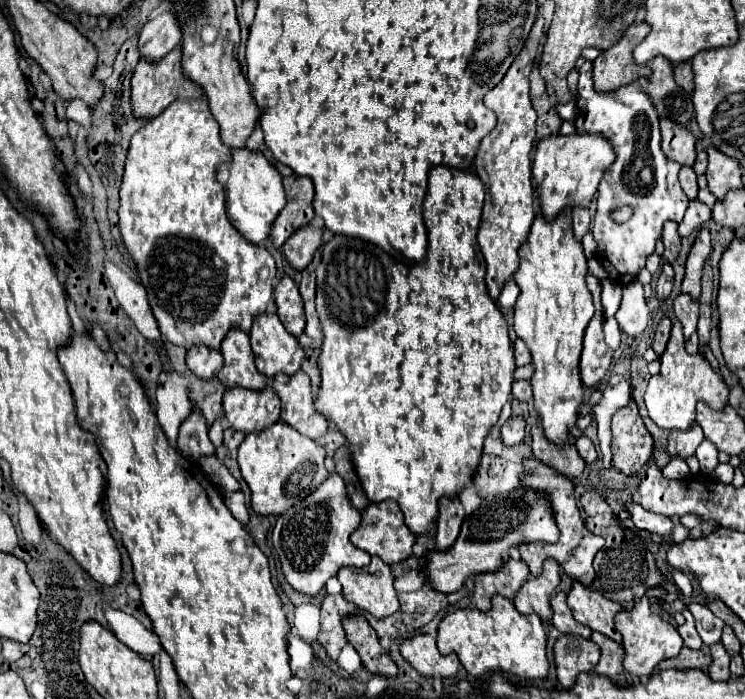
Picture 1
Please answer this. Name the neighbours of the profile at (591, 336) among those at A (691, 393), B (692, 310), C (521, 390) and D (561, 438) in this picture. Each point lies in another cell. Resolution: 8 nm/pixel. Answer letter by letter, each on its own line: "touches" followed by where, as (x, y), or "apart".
A: apart
B: apart
C: apart
D: touches (581, 354)

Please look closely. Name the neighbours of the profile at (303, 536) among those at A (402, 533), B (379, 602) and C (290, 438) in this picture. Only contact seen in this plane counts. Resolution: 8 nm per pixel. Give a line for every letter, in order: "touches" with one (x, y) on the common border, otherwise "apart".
A: touches (353, 544)
B: touches (354, 566)
C: touches (304, 498)

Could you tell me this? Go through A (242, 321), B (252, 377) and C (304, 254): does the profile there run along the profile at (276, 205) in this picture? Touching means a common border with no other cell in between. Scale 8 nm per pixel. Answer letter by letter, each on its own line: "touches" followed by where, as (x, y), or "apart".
A: touches (225, 203)
B: apart
C: apart

